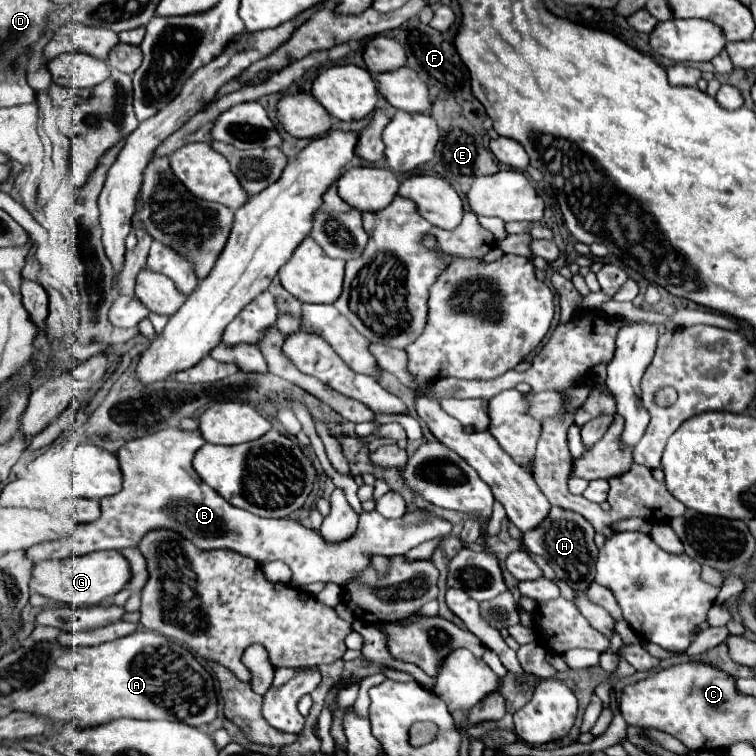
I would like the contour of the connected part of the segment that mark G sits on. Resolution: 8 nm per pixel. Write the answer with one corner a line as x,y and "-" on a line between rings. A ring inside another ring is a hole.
116,550
106,552
92,552
84,556
72,556
64,560
44,560
32,568
30,590
52,598
56,602
64,602
70,606
90,606
98,604
106,596
114,596
126,586
128,580
128,562

